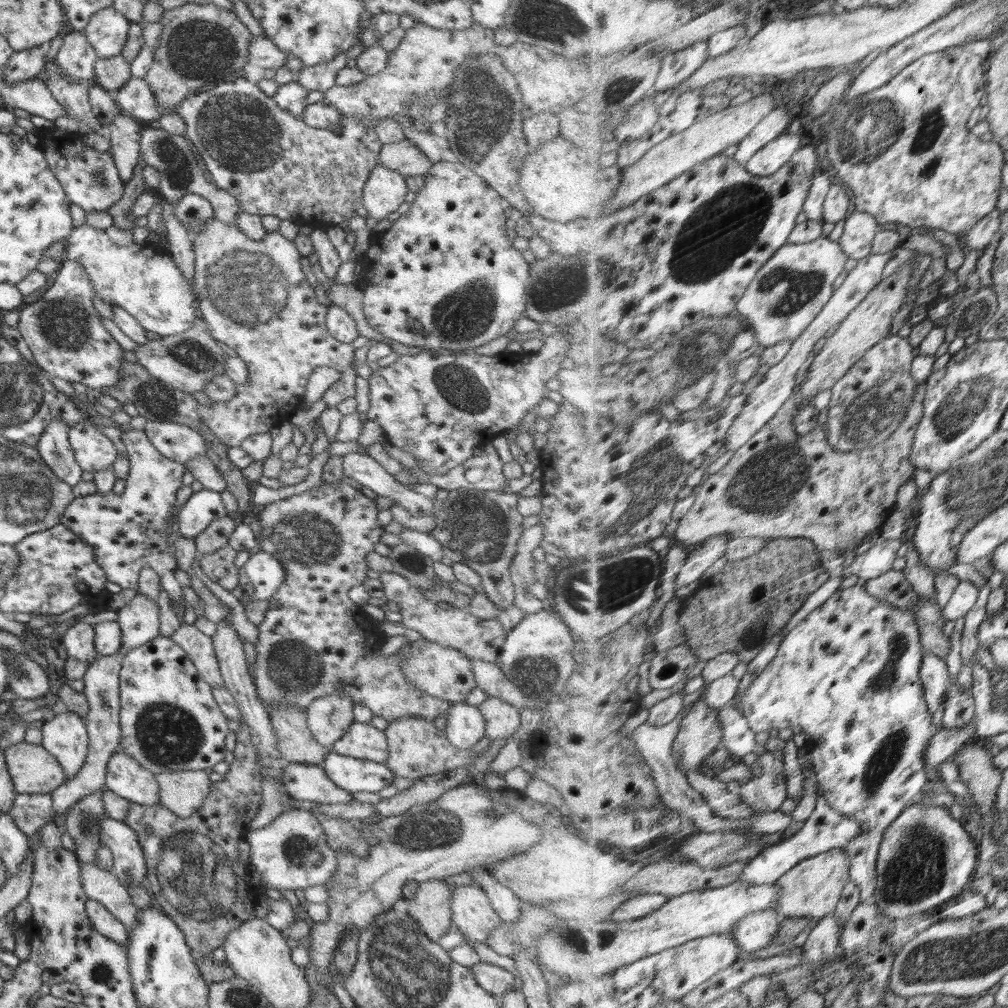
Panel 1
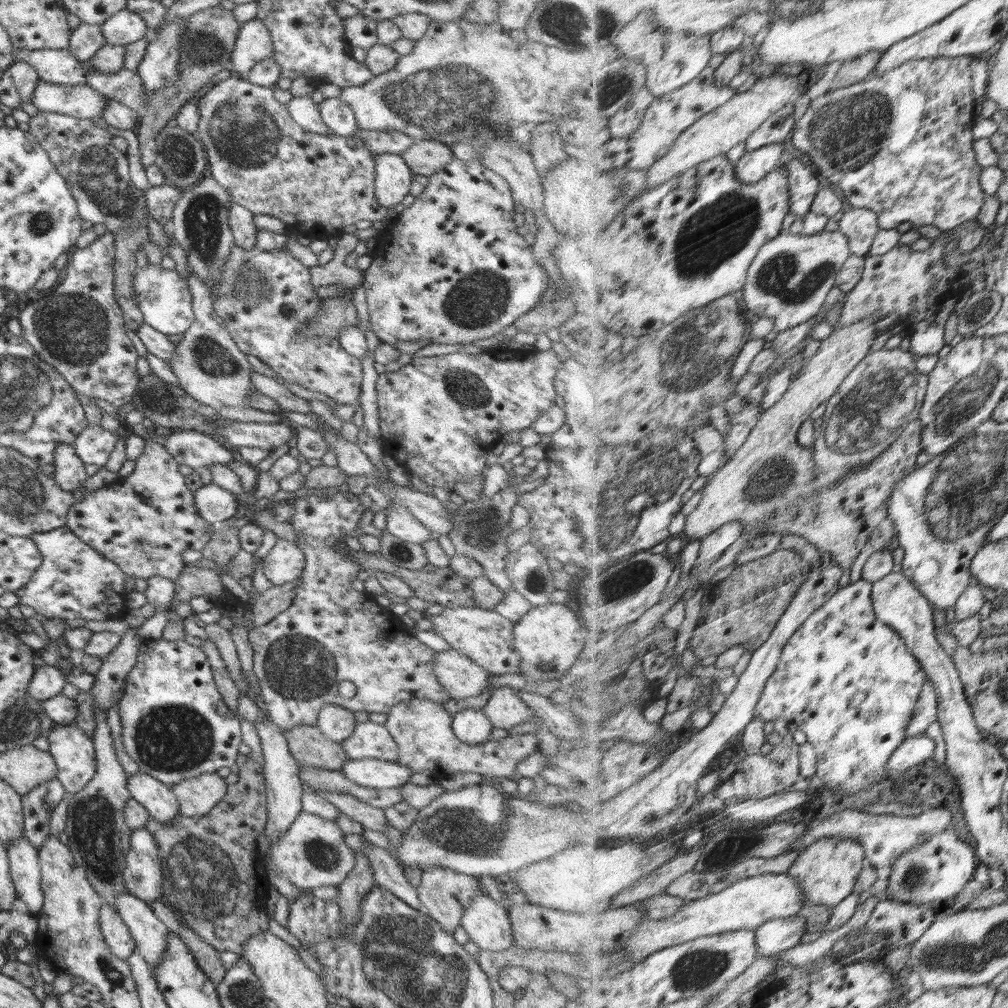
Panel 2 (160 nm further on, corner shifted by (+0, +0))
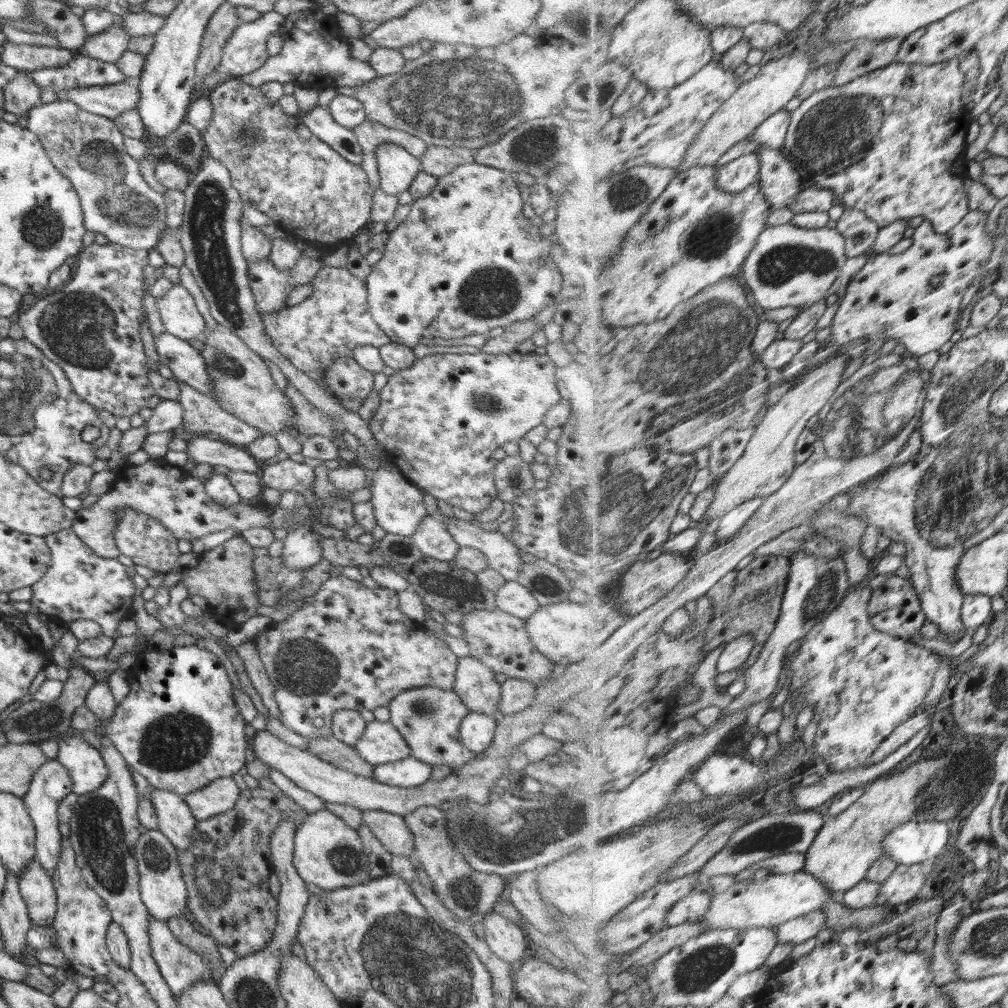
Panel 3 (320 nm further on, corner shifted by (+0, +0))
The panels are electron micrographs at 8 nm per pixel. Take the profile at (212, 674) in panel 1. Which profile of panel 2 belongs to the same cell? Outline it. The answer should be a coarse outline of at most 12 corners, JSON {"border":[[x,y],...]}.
{"border":[[210,639],[200,648],[208,657],[216,688],[238,716],[242,694]]}

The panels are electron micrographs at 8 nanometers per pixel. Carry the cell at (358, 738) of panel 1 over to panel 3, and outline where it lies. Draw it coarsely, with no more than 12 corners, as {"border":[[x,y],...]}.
{"border":[[390,722],[366,724],[354,748],[372,766],[411,755]]}

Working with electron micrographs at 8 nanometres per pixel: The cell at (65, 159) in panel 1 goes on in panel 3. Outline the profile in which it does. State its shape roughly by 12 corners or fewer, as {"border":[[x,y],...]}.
{"border":[[74,102],[28,111],[27,129],[70,180],[85,228],[154,250],[163,194],[124,135]]}

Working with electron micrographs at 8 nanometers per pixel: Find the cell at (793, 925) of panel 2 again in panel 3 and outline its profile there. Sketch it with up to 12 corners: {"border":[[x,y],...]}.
{"border":[[822,909],[775,928],[778,944],[802,944],[825,930]]}

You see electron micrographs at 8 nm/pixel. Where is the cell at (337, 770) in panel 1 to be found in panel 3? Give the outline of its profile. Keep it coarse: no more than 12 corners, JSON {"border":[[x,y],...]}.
{"border":[[410,755],[374,767],[372,779],[395,787],[420,786],[432,767]]}

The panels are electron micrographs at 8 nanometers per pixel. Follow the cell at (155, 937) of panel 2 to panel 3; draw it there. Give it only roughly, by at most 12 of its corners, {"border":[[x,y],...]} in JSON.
{"border":[[150,914],[152,958],[174,998],[212,979],[204,958]]}

